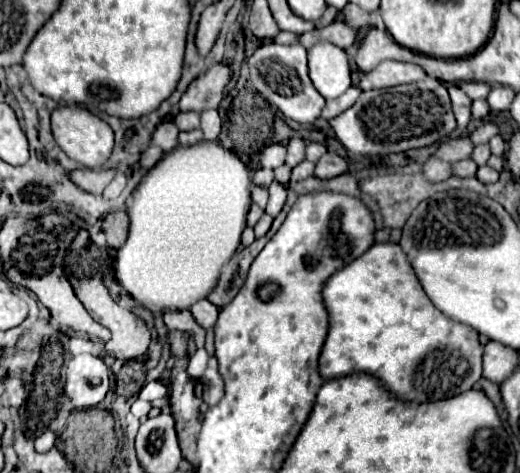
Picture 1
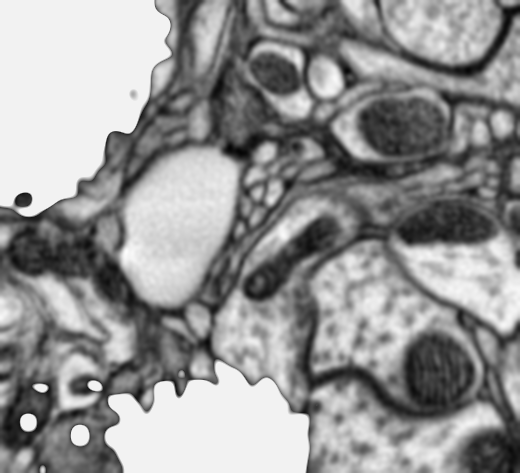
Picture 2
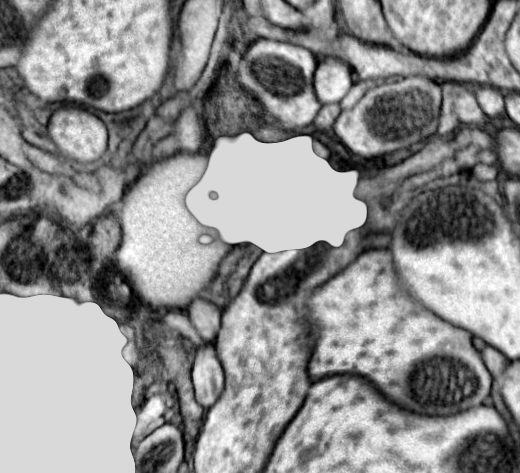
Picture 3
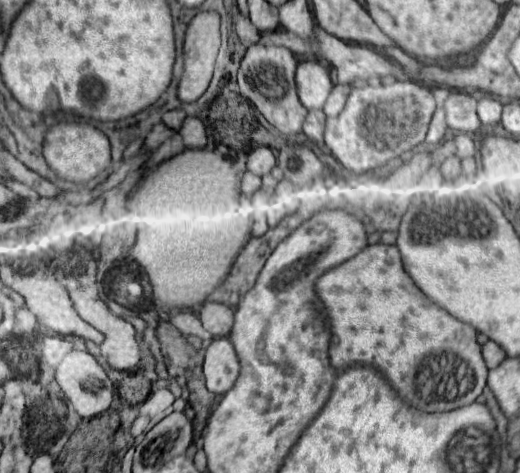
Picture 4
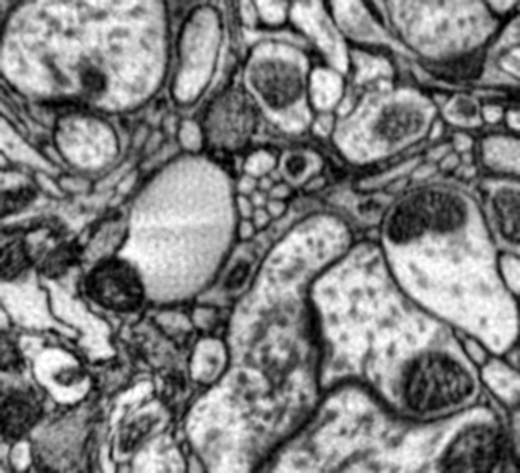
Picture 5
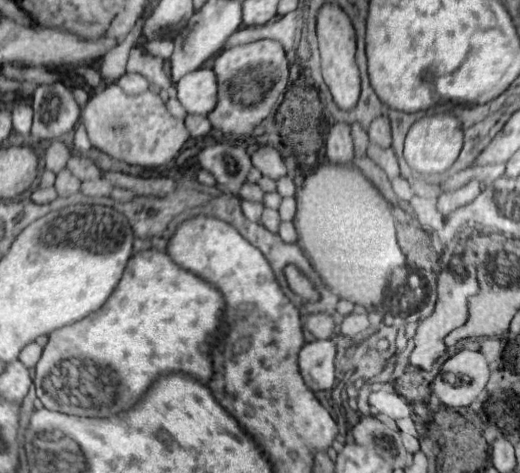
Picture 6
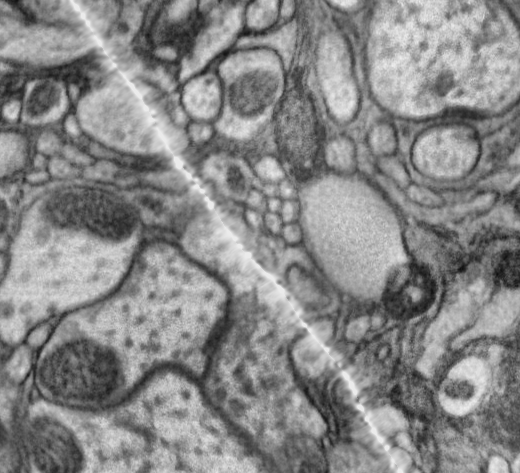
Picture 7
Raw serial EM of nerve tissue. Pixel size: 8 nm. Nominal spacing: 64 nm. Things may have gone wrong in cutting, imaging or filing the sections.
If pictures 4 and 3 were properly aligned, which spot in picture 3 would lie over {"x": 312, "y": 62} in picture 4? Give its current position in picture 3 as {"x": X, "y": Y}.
{"x": 333, "y": 65}

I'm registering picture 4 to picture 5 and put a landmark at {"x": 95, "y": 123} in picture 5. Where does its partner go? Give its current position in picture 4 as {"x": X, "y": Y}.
{"x": 87, "y": 133}

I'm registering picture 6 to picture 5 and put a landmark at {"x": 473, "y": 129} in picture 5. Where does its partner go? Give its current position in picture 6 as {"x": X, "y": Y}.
{"x": 42, "y": 139}

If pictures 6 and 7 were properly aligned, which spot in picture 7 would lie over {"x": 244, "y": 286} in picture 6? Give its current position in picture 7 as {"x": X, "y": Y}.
{"x": 246, "y": 279}

